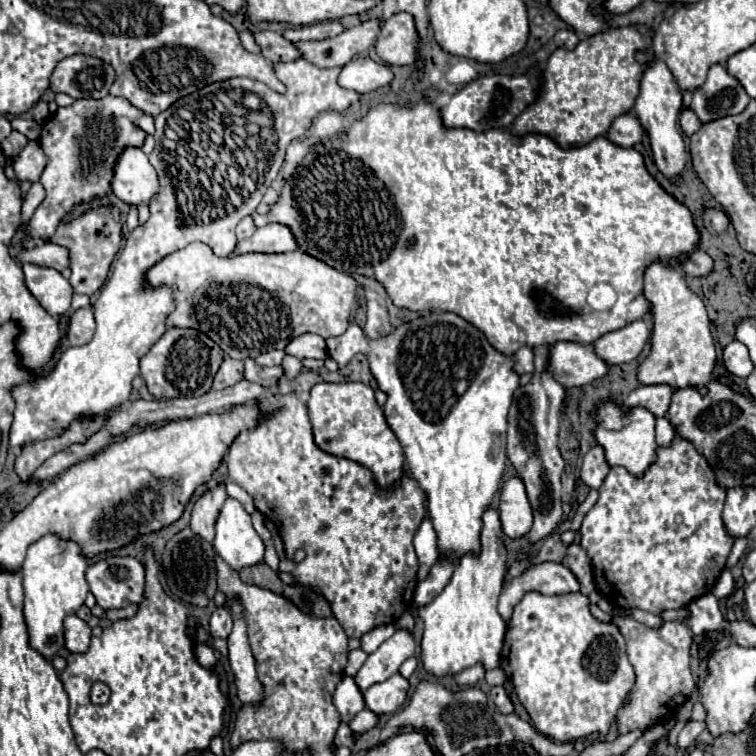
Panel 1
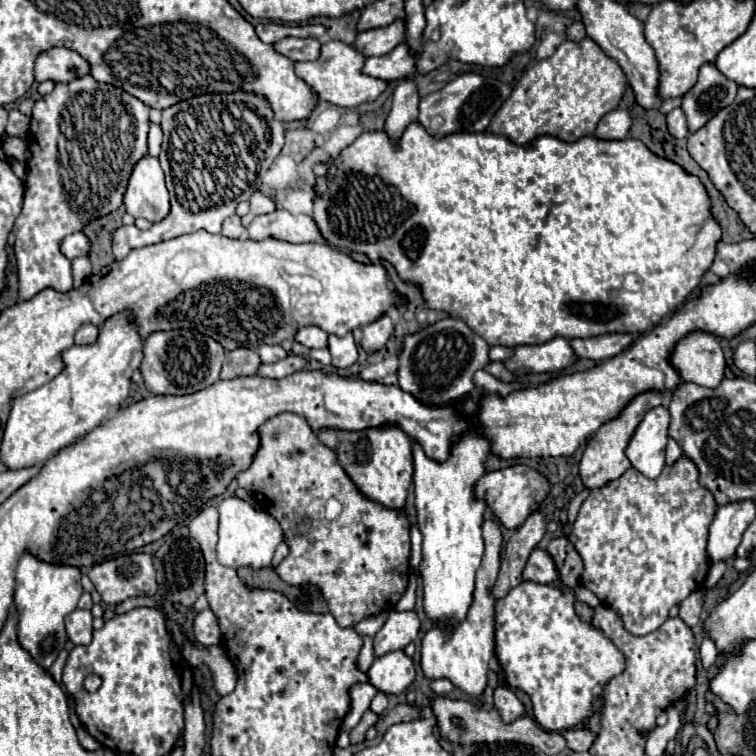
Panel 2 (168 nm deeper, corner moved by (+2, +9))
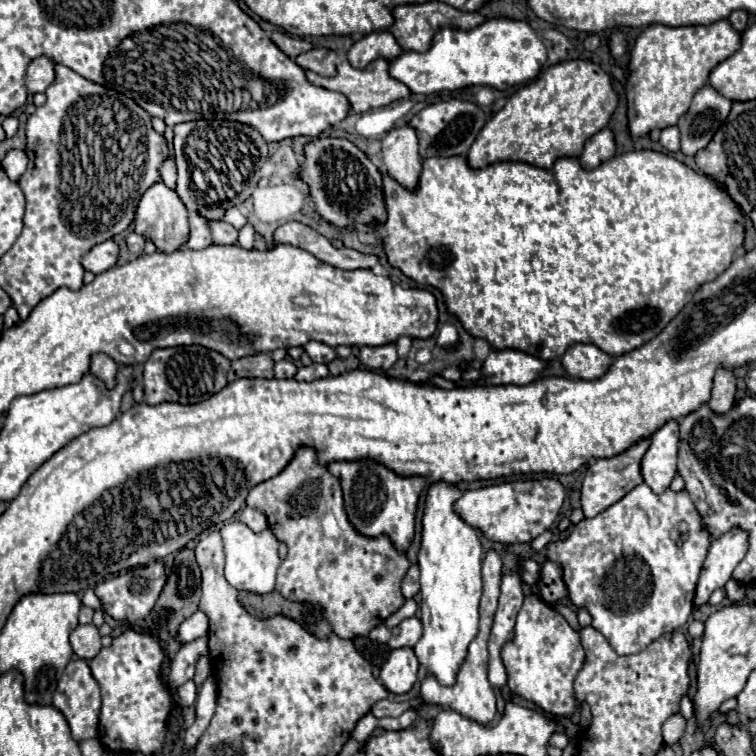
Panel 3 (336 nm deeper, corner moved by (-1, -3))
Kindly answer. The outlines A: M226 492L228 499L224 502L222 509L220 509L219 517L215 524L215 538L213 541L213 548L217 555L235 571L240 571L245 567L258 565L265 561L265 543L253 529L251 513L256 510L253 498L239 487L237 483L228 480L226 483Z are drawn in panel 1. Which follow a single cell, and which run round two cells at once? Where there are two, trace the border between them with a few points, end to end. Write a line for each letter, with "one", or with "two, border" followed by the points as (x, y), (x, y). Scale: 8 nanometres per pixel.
A: two, border (228, 498), (234, 498), (250, 513)

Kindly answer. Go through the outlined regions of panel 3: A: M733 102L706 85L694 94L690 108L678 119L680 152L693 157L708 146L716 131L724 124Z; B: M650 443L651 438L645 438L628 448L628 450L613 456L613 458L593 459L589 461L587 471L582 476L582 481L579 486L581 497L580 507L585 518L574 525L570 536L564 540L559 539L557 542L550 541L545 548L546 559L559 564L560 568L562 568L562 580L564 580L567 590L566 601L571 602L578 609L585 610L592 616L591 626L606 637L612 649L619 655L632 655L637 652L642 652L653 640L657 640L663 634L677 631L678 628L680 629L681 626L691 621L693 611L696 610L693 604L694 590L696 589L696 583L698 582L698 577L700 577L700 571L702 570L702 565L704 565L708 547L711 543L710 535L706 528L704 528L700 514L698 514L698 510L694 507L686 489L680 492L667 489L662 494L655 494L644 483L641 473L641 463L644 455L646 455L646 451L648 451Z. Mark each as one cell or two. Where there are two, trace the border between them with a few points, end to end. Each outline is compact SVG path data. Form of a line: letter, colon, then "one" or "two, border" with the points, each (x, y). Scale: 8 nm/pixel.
A: one
B: two, border (643, 483), (636, 485), (626, 495), (592, 517), (585, 518)

